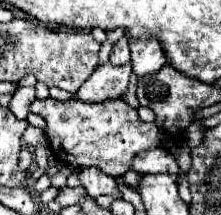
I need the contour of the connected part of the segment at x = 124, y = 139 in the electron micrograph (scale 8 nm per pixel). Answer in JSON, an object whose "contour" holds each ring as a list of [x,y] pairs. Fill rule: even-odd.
{"contour":[[[54,98],[36,100],[30,108],[32,114],[40,114],[46,120],[46,136],[54,156],[74,168],[96,166],[108,176],[120,176],[130,168],[136,154],[156,148],[160,144],[160,130],[152,122],[140,122],[138,112],[128,106],[122,98],[106,100],[100,104],[78,102],[70,98],[66,102],[56,102]]]}

